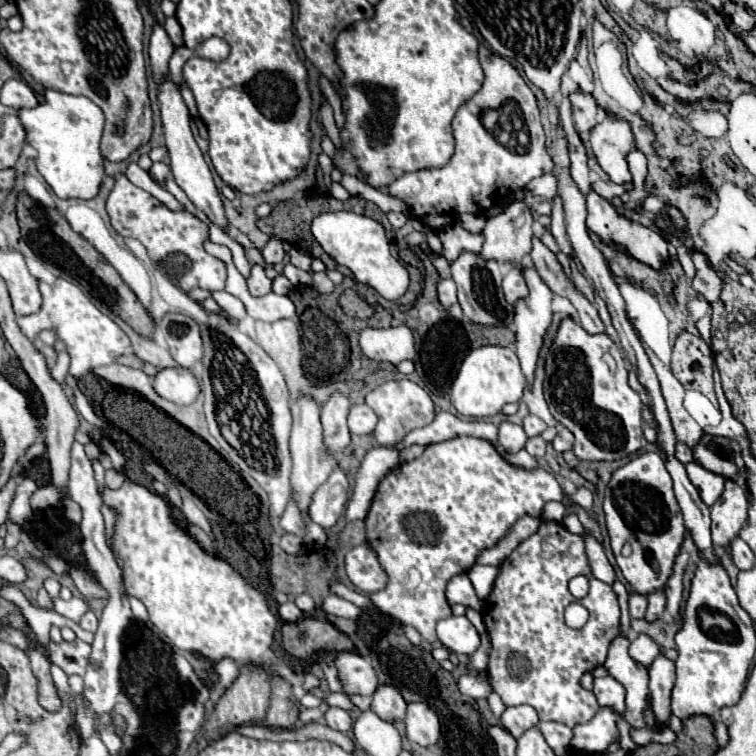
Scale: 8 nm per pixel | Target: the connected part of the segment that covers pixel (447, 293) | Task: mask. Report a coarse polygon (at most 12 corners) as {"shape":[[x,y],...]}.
{"shape":[[452,278],[438,282],[438,298],[446,308],[456,302]]}

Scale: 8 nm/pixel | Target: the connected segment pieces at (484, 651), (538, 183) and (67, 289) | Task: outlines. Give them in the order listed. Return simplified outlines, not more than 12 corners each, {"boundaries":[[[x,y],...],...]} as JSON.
{"boundaries":[[[482,638],[480,648],[470,656],[470,668],[486,674],[490,640]],[[544,174],[526,186],[534,196],[556,198],[556,178]],[[76,279],[40,282],[42,308],[18,318],[30,342],[52,330],[70,372],[112,364],[128,336]]]}

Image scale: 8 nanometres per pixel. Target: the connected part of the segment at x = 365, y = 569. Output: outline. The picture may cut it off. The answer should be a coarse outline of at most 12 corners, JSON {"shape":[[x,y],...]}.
{"shape":[[368,544],[346,552],[350,582],[366,594],[388,582]]}

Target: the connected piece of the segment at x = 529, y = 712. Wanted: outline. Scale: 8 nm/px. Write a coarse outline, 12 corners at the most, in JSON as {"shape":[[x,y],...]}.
{"shape":[[532,706],[504,710],[500,722],[514,738],[538,724]]}

